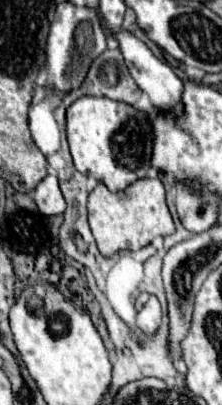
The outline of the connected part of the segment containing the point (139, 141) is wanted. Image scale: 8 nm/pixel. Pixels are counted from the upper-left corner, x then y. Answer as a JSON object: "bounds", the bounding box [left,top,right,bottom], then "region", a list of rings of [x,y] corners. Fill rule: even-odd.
{"bounds":[67,97,153,191],"region":[[[79,97],[67,109],[67,141],[75,169],[93,175],[111,191],[123,191],[129,183],[147,177],[153,153],[153,125],[145,111],[107,97]]]}

